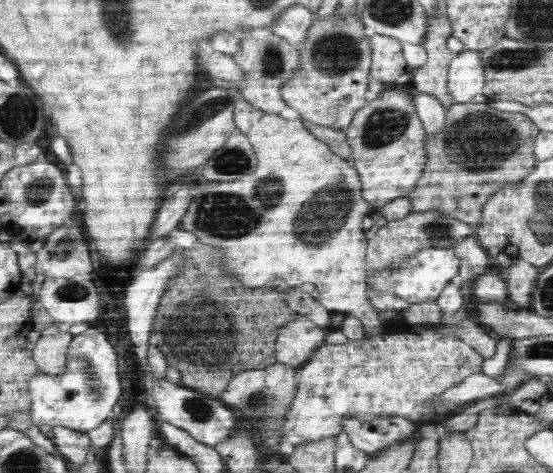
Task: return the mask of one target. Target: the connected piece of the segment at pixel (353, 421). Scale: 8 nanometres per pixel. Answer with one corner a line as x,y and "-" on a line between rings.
355,417
342,420
342,431
349,435
355,448
367,453
369,457
379,451
410,439
417,426
403,417
377,417
361,421

